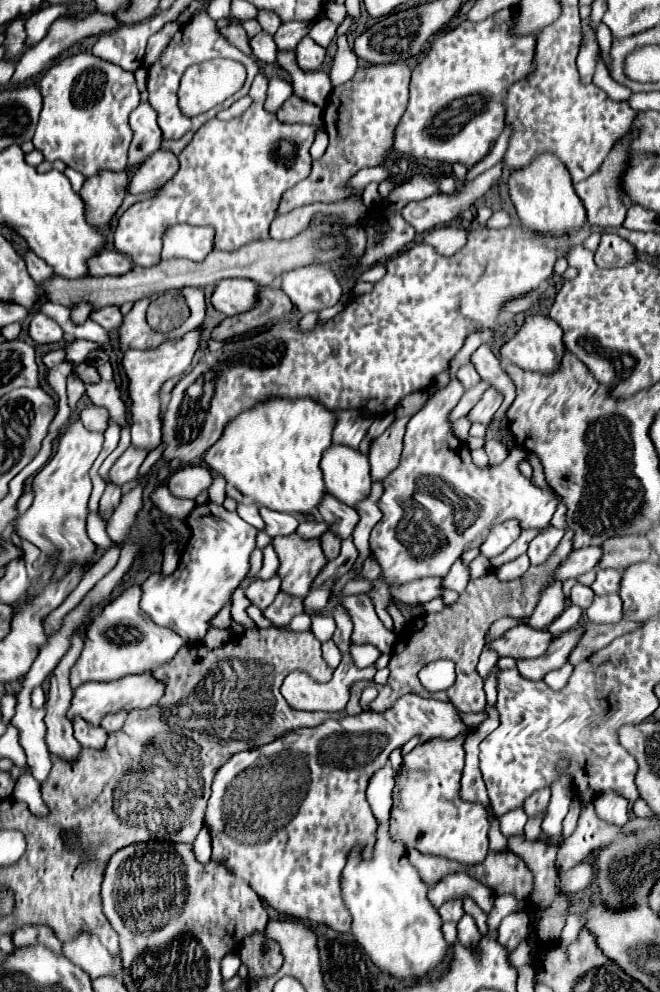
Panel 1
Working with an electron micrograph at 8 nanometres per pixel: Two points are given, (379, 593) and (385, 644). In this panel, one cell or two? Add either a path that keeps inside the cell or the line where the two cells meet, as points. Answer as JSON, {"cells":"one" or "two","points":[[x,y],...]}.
{"cells":"two","points":[[366,594],[373,601],[376,613],[378,614],[380,621],[382,621],[384,627],[386,627],[386,629],[389,630]]}

